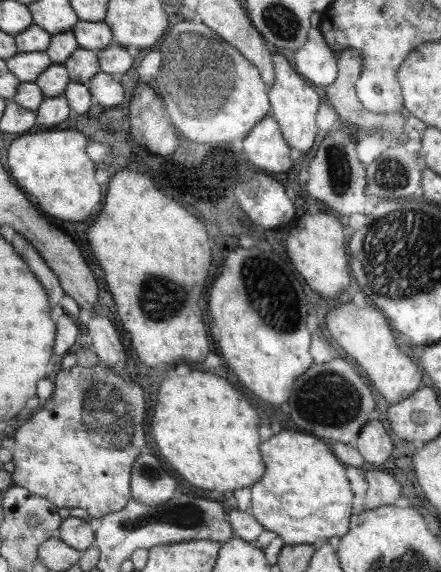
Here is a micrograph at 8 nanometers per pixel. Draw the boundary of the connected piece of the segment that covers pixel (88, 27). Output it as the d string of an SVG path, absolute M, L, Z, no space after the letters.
M78 20L72 33L76 36L79 48L99 52L116 42L113 30L106 22L89 22Z

